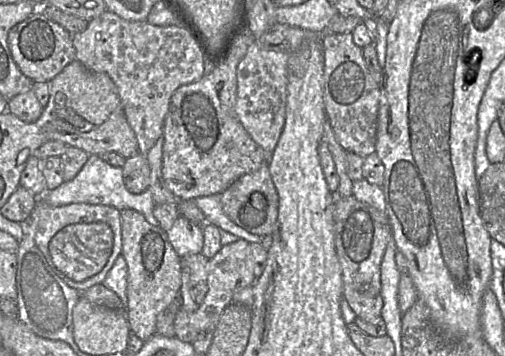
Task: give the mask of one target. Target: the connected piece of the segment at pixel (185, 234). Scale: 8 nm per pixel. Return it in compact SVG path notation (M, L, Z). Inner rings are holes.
M180 215L166 232L169 242L180 258L188 254L201 254L203 248L202 227Z

